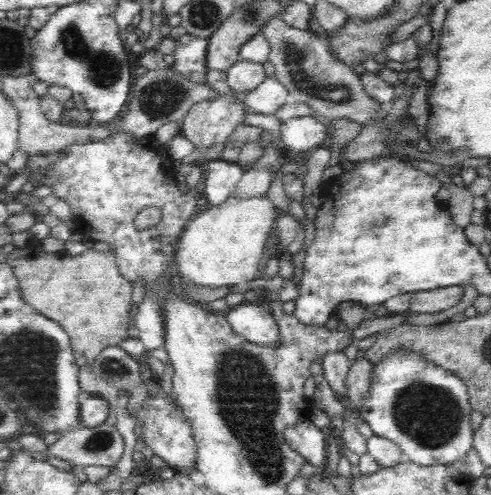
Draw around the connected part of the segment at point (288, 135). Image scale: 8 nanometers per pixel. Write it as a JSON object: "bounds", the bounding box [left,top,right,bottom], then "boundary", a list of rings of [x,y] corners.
{"bounds":[279,116,324,154],"boundary":[[[317,116],[293,117],[282,122],[279,130],[279,145],[292,154],[312,151],[324,140],[324,123],[320,123]]]}

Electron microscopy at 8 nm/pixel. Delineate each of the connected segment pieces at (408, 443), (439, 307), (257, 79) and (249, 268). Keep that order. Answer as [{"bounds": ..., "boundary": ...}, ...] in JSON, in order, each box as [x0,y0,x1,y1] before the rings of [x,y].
[{"bounds":[359,350,474,467],"boundary":[[[401,350],[388,354],[382,364],[374,366],[371,395],[359,408],[359,416],[370,425],[375,436],[395,443],[404,460],[431,467],[432,465],[452,465],[453,462],[466,456],[473,448],[474,432],[470,425],[470,397],[464,382],[460,381],[452,372],[447,372],[432,362],[422,360],[414,352]]]},{"bounds":[409,286,464,314],"boundary":[[[462,286],[435,288],[411,294],[409,313],[434,314],[454,308],[464,296]]]},{"bounds":[227,61,266,96],"boundary":[[[236,61],[227,70],[227,83],[240,96],[250,94],[266,80],[263,64]]]},{"bounds":[174,194,277,287],"boundary":[[[264,194],[251,199],[228,197],[223,203],[195,214],[174,248],[176,276],[197,287],[230,287],[256,276],[264,242],[274,233],[277,208]]]}]

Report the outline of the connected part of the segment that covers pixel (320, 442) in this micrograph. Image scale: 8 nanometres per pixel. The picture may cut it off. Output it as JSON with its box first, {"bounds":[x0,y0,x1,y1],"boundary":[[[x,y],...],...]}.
{"bounds":[283,420,326,470],"boundary":[[[312,420],[289,426],[284,430],[283,436],[292,451],[298,453],[304,462],[316,470],[326,468],[326,438]]]}

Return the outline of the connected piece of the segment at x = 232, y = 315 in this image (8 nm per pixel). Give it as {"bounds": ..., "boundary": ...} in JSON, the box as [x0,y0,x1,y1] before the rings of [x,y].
{"bounds":[224,302,280,348],"boundary":[[[242,302],[224,315],[232,331],[247,342],[260,347],[276,348],[280,345],[280,327],[269,308]]]}

